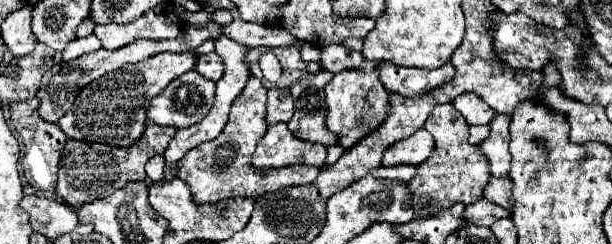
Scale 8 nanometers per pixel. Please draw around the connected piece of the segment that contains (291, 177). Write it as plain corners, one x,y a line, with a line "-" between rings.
254,76
246,82
242,94
234,100
230,120
222,134
202,146
196,146
178,162
178,178
182,178
194,196
194,202
220,202
234,196
258,198
266,192
274,192
286,186
302,186
316,180
320,168
308,165
292,165
279,169
258,170
252,166
252,154
258,140
266,134
266,88

